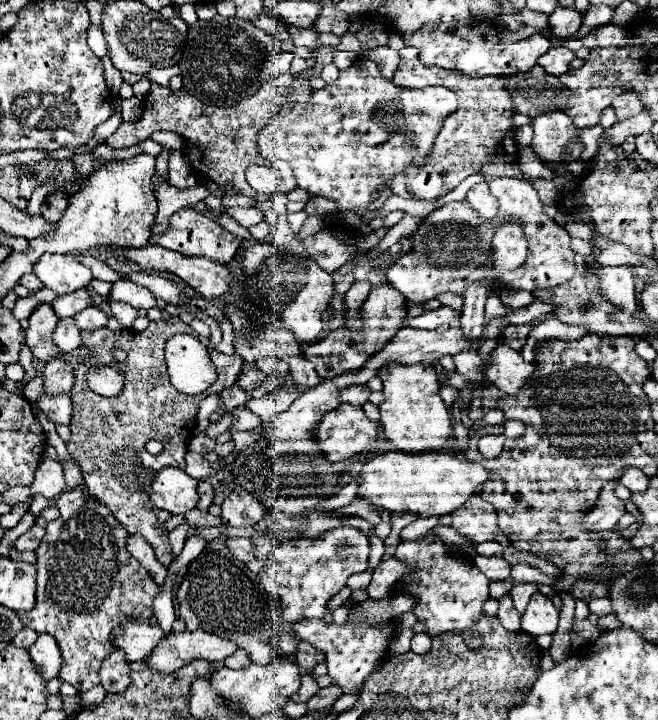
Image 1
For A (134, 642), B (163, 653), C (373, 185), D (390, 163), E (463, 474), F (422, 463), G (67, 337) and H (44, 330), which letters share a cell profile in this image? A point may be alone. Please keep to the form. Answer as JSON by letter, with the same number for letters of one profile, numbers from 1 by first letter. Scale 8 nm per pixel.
{"A":1,"B":2,"C":3,"D":3,"E":4,"F":4,"G":5,"H":6}

